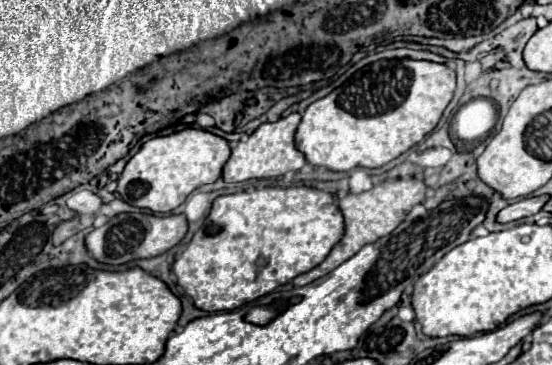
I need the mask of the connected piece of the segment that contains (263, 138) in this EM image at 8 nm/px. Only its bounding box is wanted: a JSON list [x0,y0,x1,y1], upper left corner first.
[222,113,306,183]

